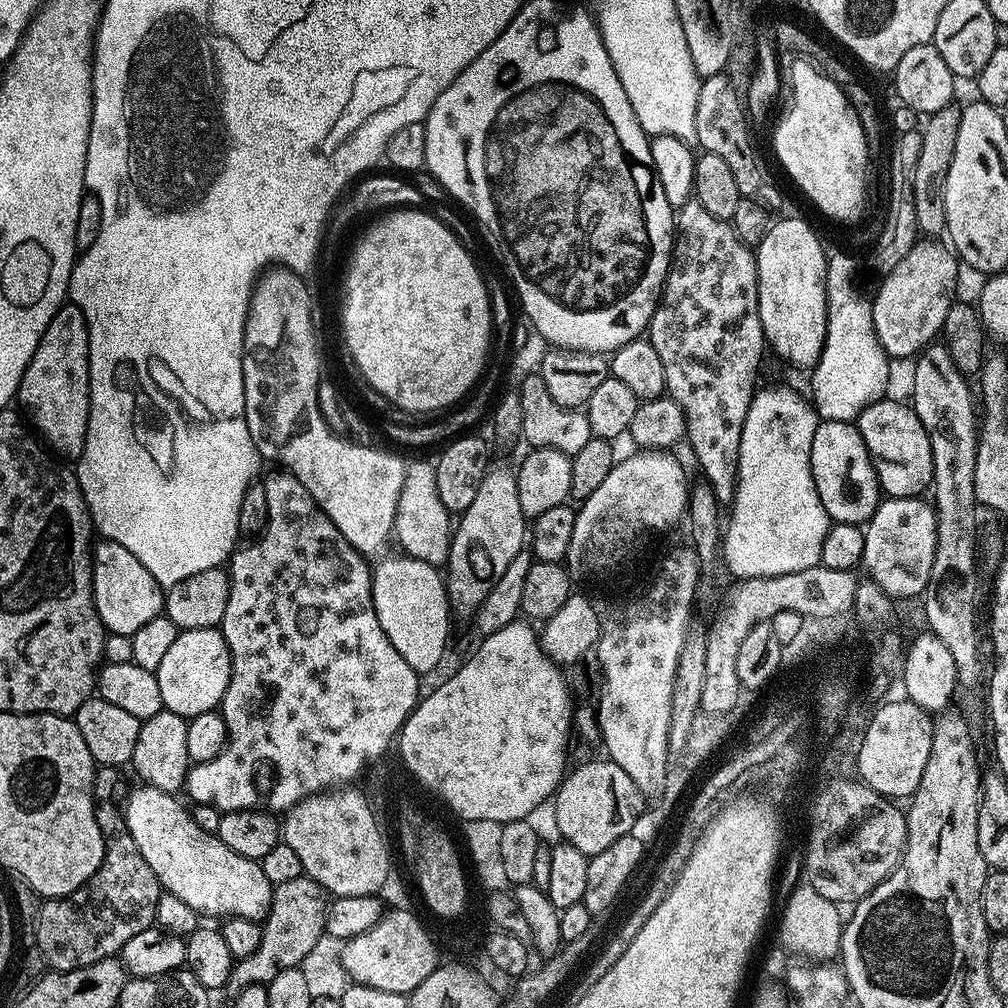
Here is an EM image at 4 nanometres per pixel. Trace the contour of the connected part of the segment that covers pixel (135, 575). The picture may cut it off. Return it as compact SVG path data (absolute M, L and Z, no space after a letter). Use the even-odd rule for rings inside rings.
M104 540L101 545L95 553L92 570L92 594L96 597L96 609L109 633L132 637L141 626L150 622L150 618L164 612L165 589L154 578L154 574L150 574L150 570L146 570L146 566L142 566L142 562L138 562L130 550L126 550L126 546L115 544L112 540Z

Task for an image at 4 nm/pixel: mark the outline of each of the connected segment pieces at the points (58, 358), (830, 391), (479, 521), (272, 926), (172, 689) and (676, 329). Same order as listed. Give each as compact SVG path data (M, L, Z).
M65 302L58 314L50 318L50 326L46 326L46 334L42 334L42 342L38 342L38 350L34 350L34 358L30 358L30 366L26 366L26 374L22 374L18 404L26 413L39 439L57 457L69 456L69 461L72 462L80 459L86 446L90 398L88 327L82 310L78 310L76 304Z
M840 284L840 296L828 300L828 336L825 340L820 361L812 370L812 404L819 419L834 421L855 421L875 400L881 399L888 388L888 364L890 358L884 353L884 347L878 342L872 317L872 301L860 293L858 284Z
M489 470L484 475L482 486L478 486L478 494L474 494L474 502L470 502L464 520L452 533L452 545L448 551L446 565L446 587L448 602L453 613L471 617L480 611L480 605L488 597L489 581L481 580L476 568L472 565L472 552L497 552L500 555L500 568L510 566L514 554L526 547L526 518L522 508L518 506L518 486L516 477L511 471Z
M299 876L291 882L275 885L272 906L262 924L264 933L260 948L250 958L233 963L227 987L239 990L251 984L267 986L281 969L300 968L306 954L314 948L321 936L325 935L329 907L329 893L309 876Z
M219 627L185 628L176 635L174 646L170 646L162 658L162 666L158 666L155 673L165 709L191 718L223 705L228 684L232 681L232 651Z
M689 198L675 213L672 263L668 265L668 277L659 293L652 321L648 323L646 339L658 350L658 358L666 370L667 395L684 411L686 443L692 447L704 471L703 479L716 496L718 488L728 488L722 484L730 482L730 474L736 474L736 470L726 470L726 464L730 454L732 458L740 458L742 426L752 397L758 391L756 371L766 353L766 341L758 302L756 253L741 240L729 221L714 218L695 198Z

